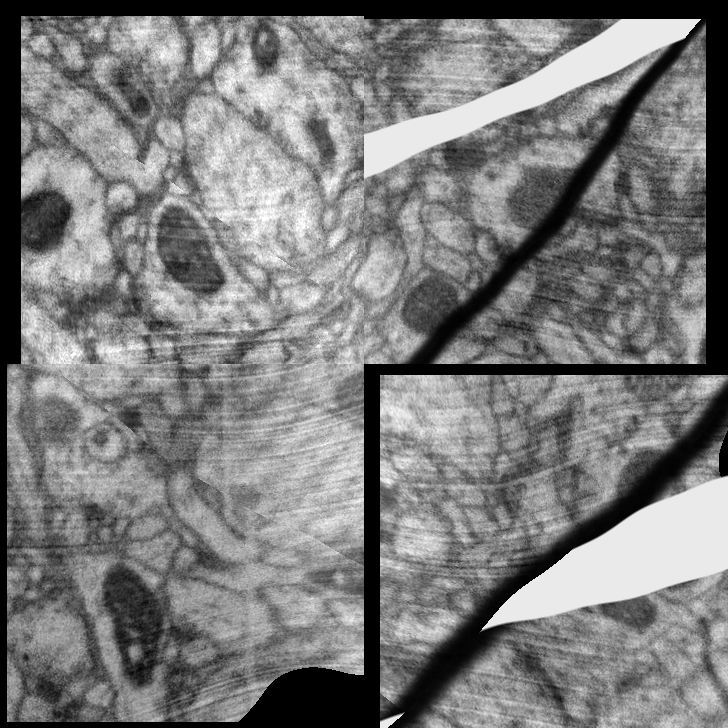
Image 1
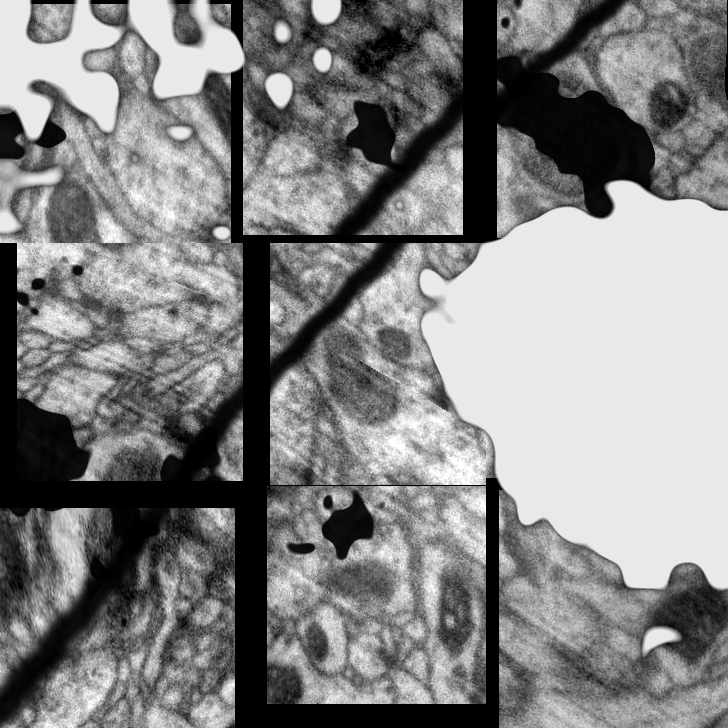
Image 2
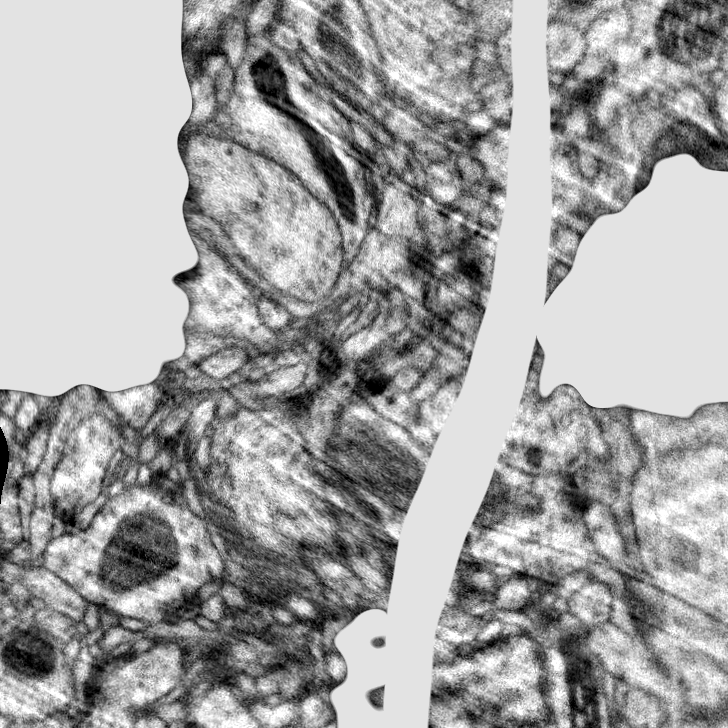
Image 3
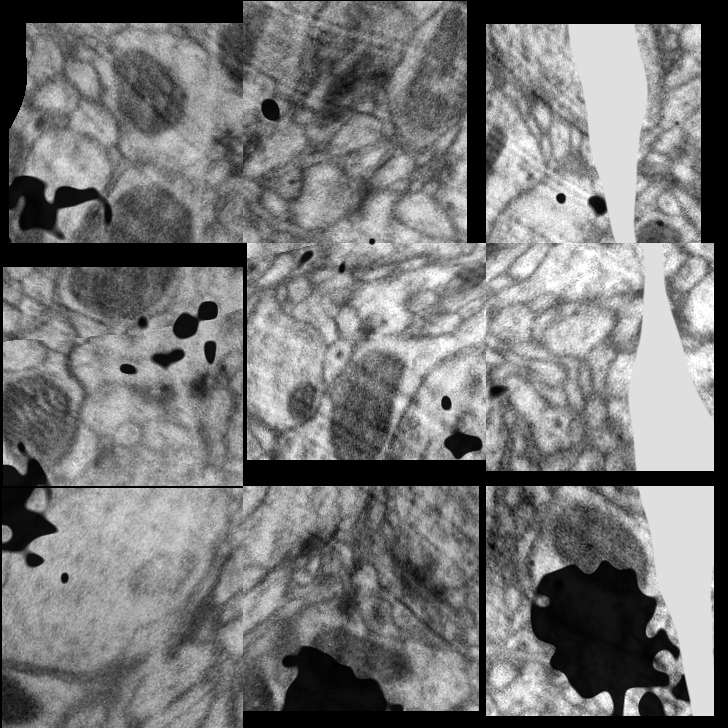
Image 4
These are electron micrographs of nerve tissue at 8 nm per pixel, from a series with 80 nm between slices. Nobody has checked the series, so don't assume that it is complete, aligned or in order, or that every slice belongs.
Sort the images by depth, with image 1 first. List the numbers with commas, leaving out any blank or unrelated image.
1, 3, 2, 4

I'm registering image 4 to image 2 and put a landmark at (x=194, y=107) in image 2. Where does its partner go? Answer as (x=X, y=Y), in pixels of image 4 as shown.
(x=509, y=175)

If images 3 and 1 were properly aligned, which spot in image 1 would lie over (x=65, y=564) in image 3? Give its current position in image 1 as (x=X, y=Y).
(x=455, y=196)

